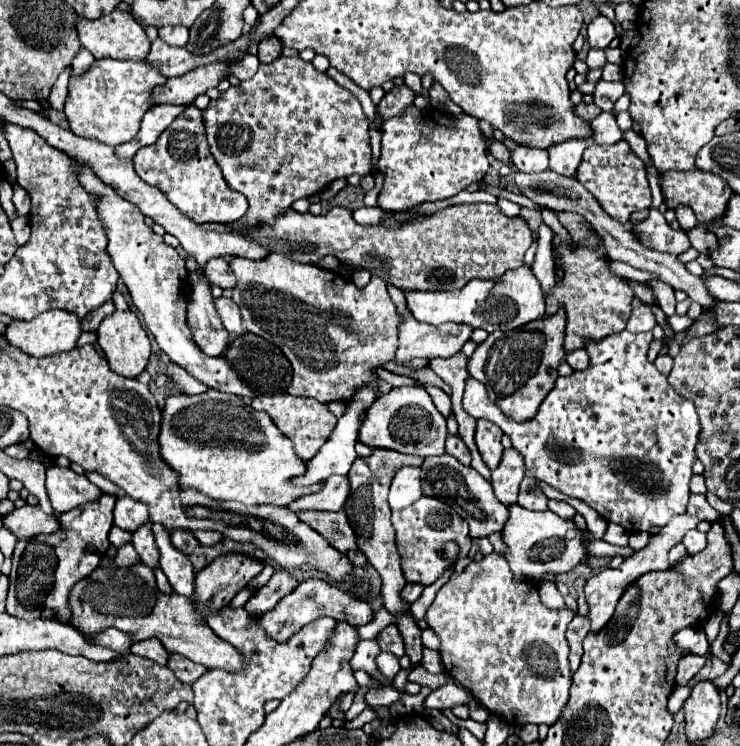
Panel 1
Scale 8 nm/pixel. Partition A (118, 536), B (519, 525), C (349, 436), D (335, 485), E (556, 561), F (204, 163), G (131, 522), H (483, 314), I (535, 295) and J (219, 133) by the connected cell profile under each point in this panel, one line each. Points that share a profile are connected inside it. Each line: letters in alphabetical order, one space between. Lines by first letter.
A
B E
C
D
F
G
H I
J

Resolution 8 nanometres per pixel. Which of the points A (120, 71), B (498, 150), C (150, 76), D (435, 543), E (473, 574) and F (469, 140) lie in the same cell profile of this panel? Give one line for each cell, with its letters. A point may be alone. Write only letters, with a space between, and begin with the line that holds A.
A C
B
D
E
F

